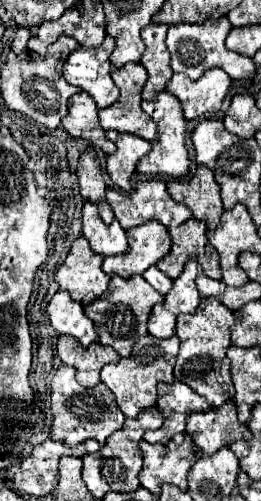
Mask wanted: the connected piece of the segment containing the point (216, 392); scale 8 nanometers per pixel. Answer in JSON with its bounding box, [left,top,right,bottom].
[175,300,235,408]

